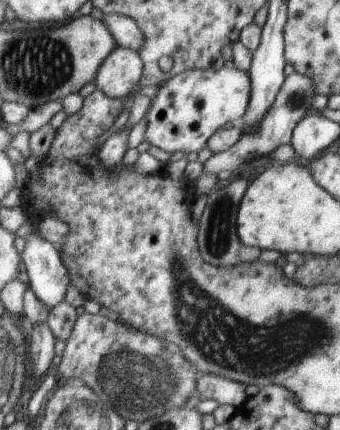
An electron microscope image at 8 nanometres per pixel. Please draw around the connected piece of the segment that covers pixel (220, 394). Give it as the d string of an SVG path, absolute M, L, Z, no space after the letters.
M201 374L196 380L196 392L200 400L216 400L218 404L230 404L239 407L246 399L246 386L222 376Z

